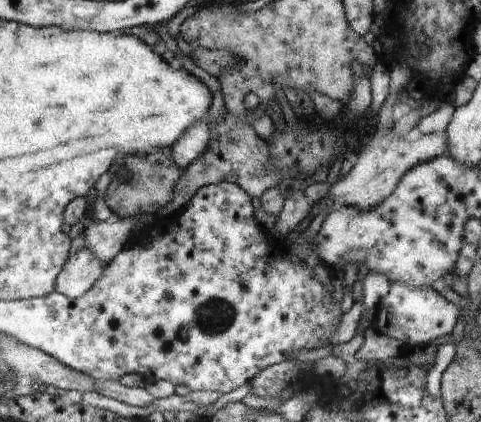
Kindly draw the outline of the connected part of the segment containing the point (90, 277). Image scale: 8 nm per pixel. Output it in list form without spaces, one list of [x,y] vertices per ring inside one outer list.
[[[85,246],[76,255],[70,256],[66,262],[56,280],[55,291],[69,299],[82,297],[96,284],[104,273],[105,266]]]

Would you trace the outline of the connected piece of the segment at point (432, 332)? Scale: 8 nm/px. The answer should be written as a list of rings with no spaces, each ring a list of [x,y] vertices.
[[[390,283],[389,293],[376,311],[373,328],[379,334],[386,334],[402,342],[401,348],[422,347],[428,346],[426,343],[431,340],[450,334],[458,314],[460,312],[456,305],[444,300],[444,297],[434,292],[430,286],[414,289],[402,283]]]

